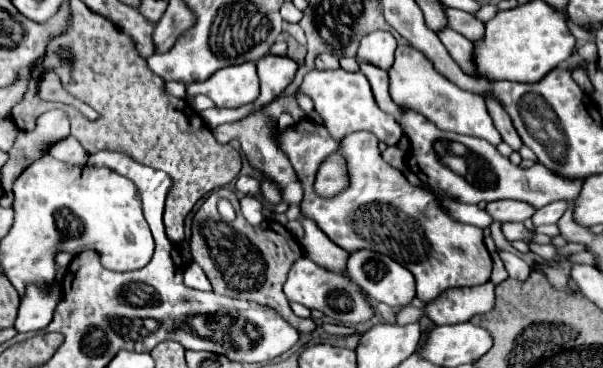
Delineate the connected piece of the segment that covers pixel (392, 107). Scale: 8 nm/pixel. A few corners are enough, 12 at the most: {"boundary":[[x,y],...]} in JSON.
{"boundary":[[363,60],[377,106],[411,142],[413,174],[465,204],[501,198],[543,208],[579,180],[519,168],[487,140],[439,130],[389,96]]}

